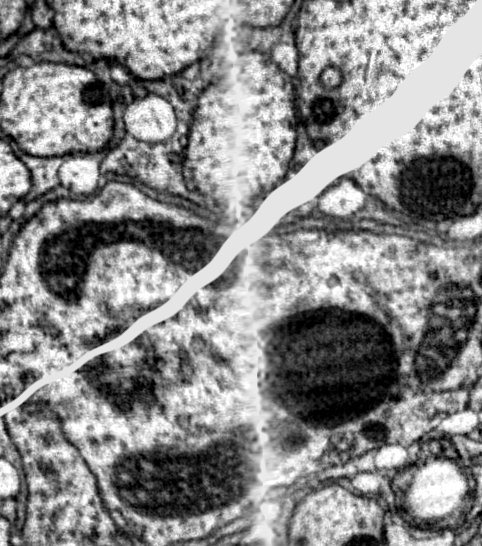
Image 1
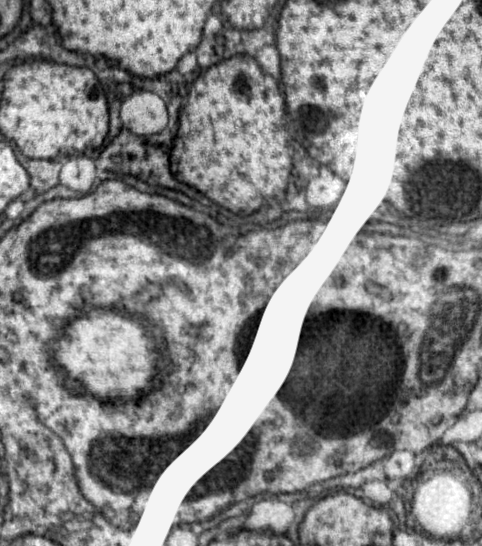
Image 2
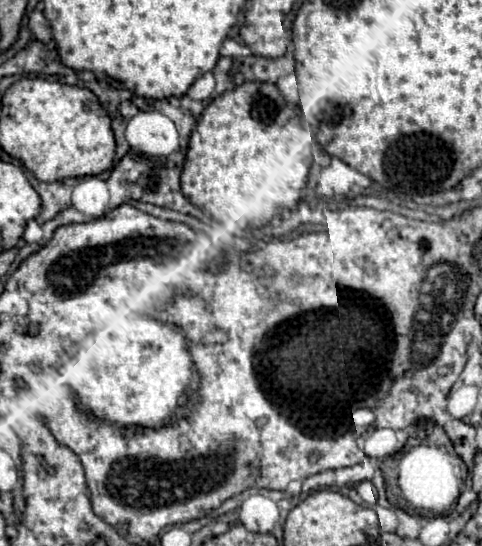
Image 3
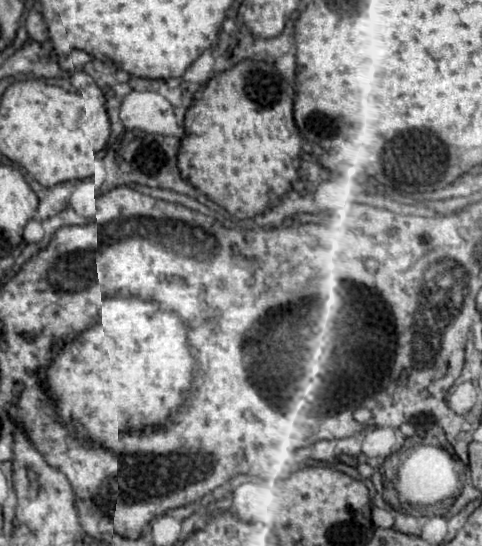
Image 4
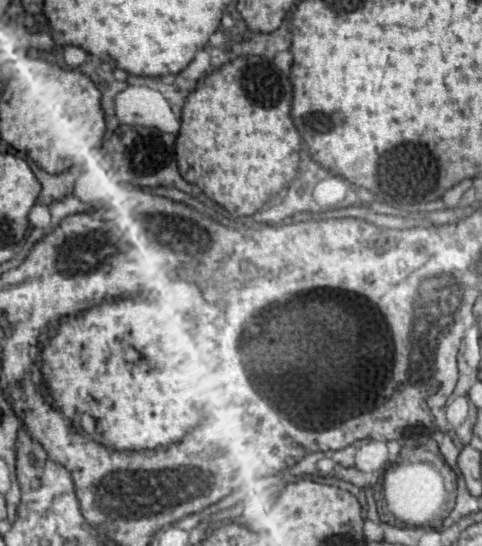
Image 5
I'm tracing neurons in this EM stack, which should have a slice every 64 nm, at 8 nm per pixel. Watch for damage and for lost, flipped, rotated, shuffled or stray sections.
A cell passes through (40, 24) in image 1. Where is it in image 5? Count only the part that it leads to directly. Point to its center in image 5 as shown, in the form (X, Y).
(32, 3)

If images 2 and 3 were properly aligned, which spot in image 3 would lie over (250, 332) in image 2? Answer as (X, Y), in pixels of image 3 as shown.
(272, 348)

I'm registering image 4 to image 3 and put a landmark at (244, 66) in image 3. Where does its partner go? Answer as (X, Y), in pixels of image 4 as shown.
(242, 46)

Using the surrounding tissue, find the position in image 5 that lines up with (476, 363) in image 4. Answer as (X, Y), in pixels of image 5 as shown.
(471, 375)

